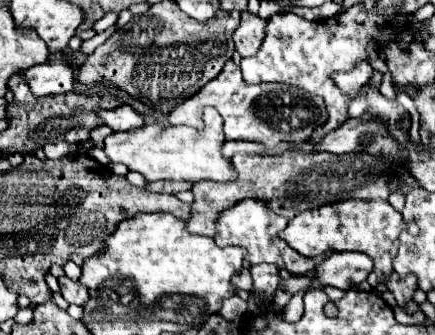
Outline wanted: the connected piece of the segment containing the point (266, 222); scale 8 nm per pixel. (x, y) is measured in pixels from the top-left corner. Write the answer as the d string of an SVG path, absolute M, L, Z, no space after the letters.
M244 200L228 210L224 210L218 220L216 220L216 236L214 242L218 246L244 246L248 250L248 262L250 264L260 264L260 262L270 262L276 264L278 268L288 268L296 276L304 276L312 272L326 256L316 256L316 258L304 258L298 252L294 252L282 238L278 238L278 232L288 224L282 216L270 212L264 208L260 200Z

